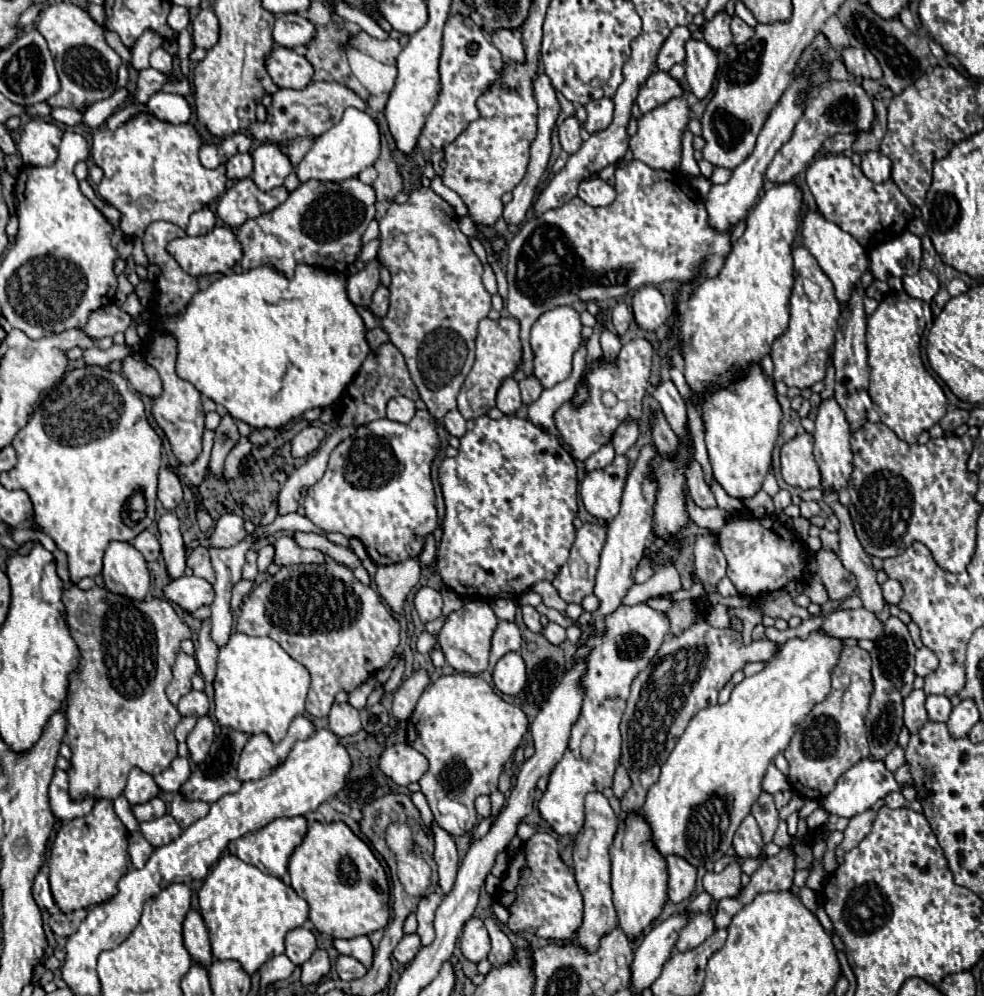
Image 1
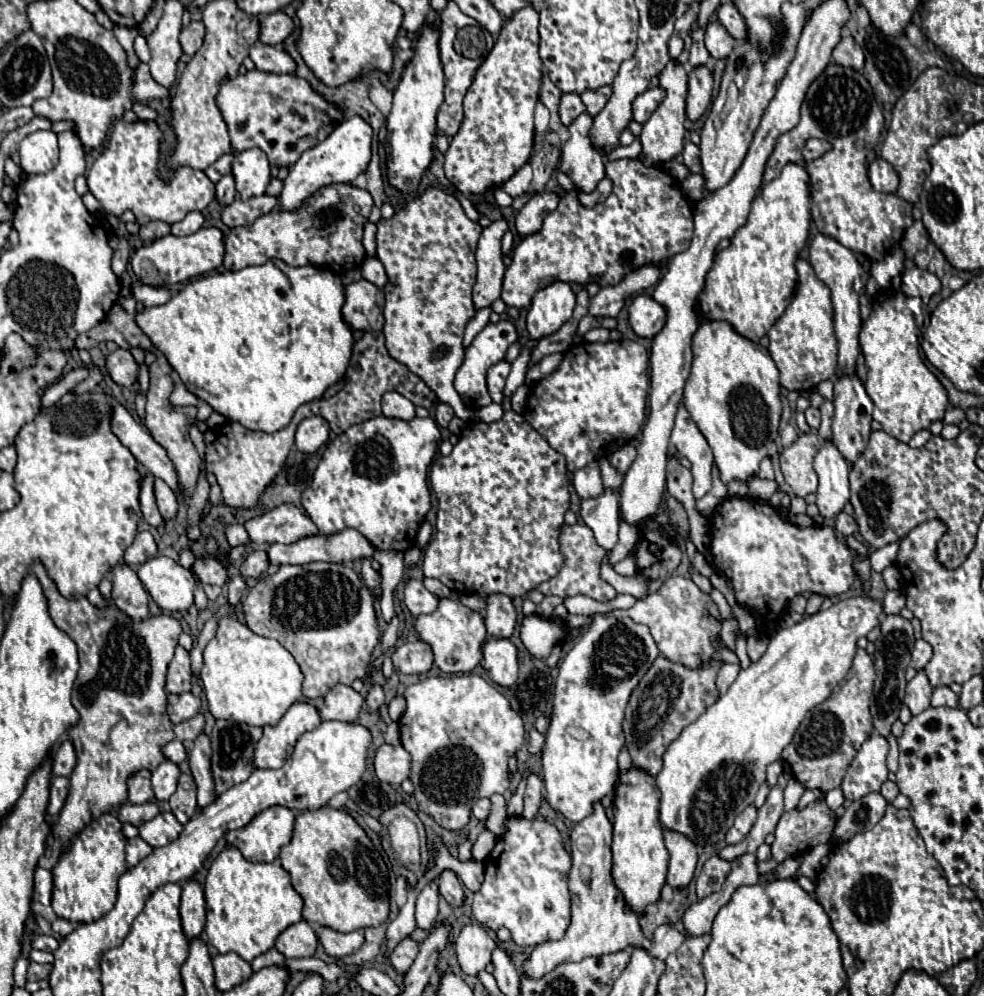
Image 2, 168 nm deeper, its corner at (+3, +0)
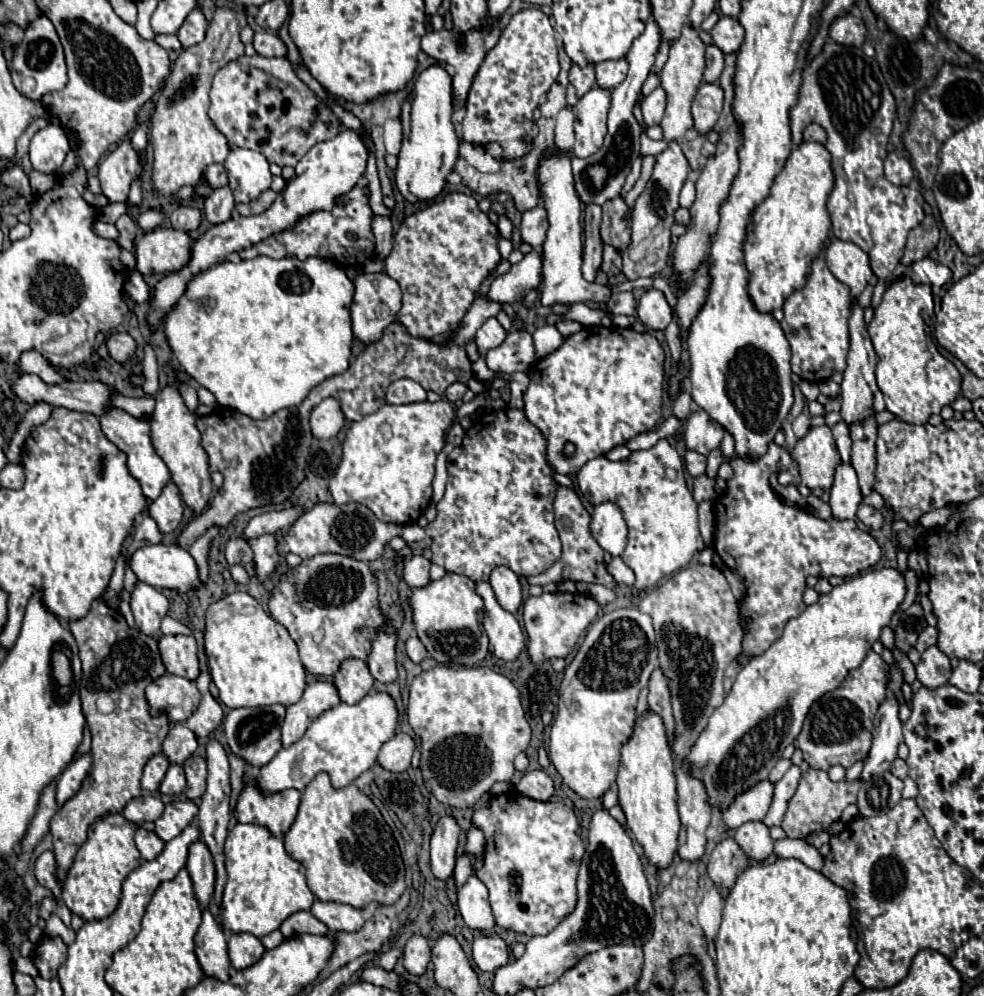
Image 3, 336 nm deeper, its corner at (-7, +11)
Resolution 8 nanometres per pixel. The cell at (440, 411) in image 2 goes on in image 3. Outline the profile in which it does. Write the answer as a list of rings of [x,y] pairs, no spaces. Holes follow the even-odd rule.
[[[452,383],[452,385],[448,385],[448,389],[446,389],[446,393],[444,393],[444,397],[450,401],[450,403],[456,403],[458,399],[462,399],[462,395],[466,393],[466,385],[464,383]]]

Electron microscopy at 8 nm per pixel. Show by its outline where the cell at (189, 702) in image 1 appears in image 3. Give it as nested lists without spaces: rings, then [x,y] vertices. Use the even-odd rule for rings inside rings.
[[[164,673],[146,687],[150,715],[158,717],[166,711],[170,723],[186,721],[200,703],[200,693],[194,681]]]

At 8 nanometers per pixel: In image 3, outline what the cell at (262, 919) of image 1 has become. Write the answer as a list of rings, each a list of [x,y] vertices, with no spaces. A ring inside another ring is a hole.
[[[236,823],[226,837],[228,883],[222,897],[222,925],[234,933],[252,933],[258,939],[272,933],[286,917],[296,911],[308,911],[314,895],[306,885],[304,867],[288,857],[280,837],[274,837],[264,825]]]

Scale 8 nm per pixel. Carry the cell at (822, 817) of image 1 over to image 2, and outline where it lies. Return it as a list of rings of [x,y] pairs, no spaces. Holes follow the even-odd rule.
[[[834,788],[834,790],[830,790],[830,792],[826,794],[826,804],[828,804],[830,810],[838,810],[838,808],[844,804],[844,796],[842,796],[840,788]]]

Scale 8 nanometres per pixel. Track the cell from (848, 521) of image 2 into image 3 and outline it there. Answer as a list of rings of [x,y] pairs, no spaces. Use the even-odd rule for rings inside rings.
[[[860,503],[860,507],[858,507],[858,519],[868,527],[868,529],[872,529],[872,531],[878,531],[878,529],[882,529],[882,525],[884,525],[884,513],[880,513],[878,509],[874,509],[874,507],[870,507],[870,505],[866,505],[866,503]]]

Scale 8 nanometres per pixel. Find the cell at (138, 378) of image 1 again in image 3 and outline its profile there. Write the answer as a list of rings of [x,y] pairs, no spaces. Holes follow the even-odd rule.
[[[112,333],[112,335],[108,335],[106,337],[106,347],[108,347],[110,357],[114,361],[118,361],[118,363],[126,363],[136,353],[136,343],[128,333]]]

